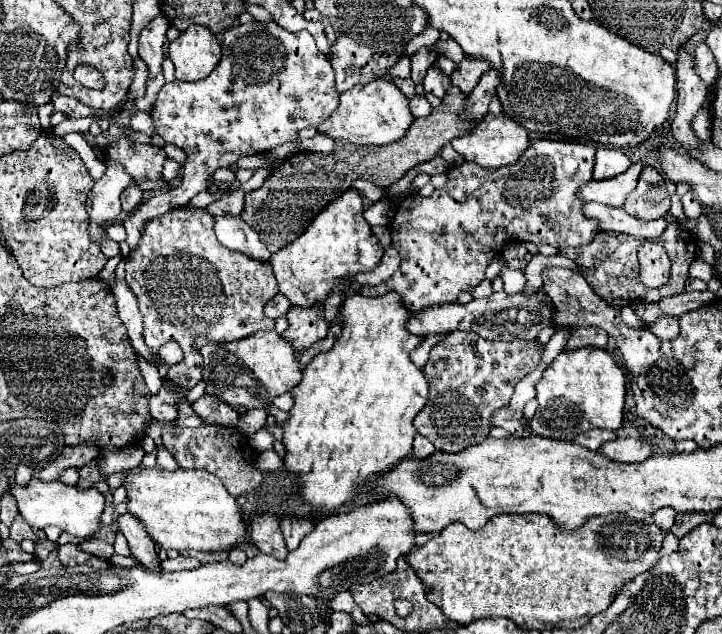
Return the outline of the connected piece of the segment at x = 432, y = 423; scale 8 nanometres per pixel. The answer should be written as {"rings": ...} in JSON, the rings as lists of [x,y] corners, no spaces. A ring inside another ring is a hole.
{"rings":[[[452,332],[446,334],[446,338],[436,344],[430,352],[430,360],[424,366],[424,374],[430,382],[430,398],[428,404],[422,408],[422,412],[414,418],[414,424],[422,436],[426,436],[436,450],[440,452],[460,452],[468,446],[474,446],[482,442],[488,436],[490,428],[490,416],[502,408],[508,406],[514,386],[536,366],[540,364],[544,354],[544,344],[538,340],[516,340],[516,346],[510,342],[490,342],[480,338],[474,332]]]}

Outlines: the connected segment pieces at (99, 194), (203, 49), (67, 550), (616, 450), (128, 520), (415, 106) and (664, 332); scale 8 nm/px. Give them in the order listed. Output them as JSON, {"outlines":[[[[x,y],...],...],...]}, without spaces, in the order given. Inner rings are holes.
{"outlines":[[[[108,164],[106,172],[100,180],[96,180],[94,188],[88,194],[86,210],[88,210],[88,234],[92,242],[102,244],[106,238],[106,224],[114,222],[120,208],[120,194],[124,188],[132,184],[132,178],[124,172],[120,164]]],[[[190,26],[168,44],[168,56],[176,66],[176,80],[202,80],[220,62],[220,44],[206,26]]],[[[62,544],[58,550],[58,556],[62,560],[62,564],[66,566],[74,566],[74,564],[88,564],[92,568],[108,568],[108,560],[102,560],[98,556],[92,556],[88,552],[84,552],[78,544]]],[[[616,438],[616,440],[602,444],[598,452],[622,464],[636,464],[636,462],[644,462],[652,454],[652,448],[642,440]]],[[[128,512],[116,516],[118,528],[120,532],[126,536],[132,554],[150,570],[160,570],[160,560],[158,554],[154,550],[154,542],[150,538],[150,534],[144,530],[144,526],[140,526],[138,518],[132,518]]],[[[416,94],[416,96],[410,100],[410,110],[412,110],[414,118],[422,118],[422,116],[428,116],[428,114],[432,112],[432,104],[426,100],[426,96]]],[[[660,318],[656,324],[650,326],[650,330],[660,338],[660,340],[672,340],[678,336],[678,318]]]]}

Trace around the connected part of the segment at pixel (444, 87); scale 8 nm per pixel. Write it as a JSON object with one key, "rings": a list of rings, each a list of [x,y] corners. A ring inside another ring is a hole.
{"rings":[[[436,64],[426,72],[426,78],[424,78],[424,90],[426,92],[432,92],[434,96],[444,98],[444,94],[448,92],[450,86],[452,86],[450,76],[446,76]]]}

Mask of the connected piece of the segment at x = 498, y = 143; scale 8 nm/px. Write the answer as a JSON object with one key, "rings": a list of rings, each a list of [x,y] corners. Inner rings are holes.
{"rings":[[[488,114],[476,126],[476,130],[472,130],[472,134],[454,138],[451,141],[454,150],[464,160],[475,161],[478,166],[485,168],[500,168],[500,166],[506,166],[506,164],[516,162],[522,156],[522,152],[526,150],[526,144],[528,144],[528,132],[518,122],[514,122],[512,118],[508,118],[506,114],[500,114],[500,116]]]}

